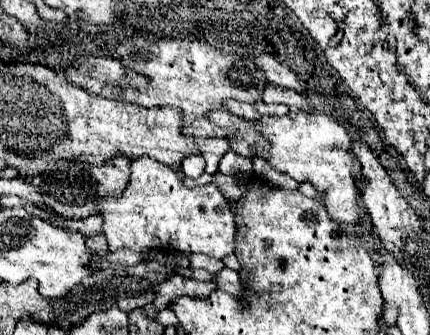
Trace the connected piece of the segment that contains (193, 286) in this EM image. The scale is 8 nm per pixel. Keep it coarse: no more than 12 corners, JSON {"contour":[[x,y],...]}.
{"contour":[[168,272],[156,288],[152,306],[180,296],[204,298],[218,286]]}

